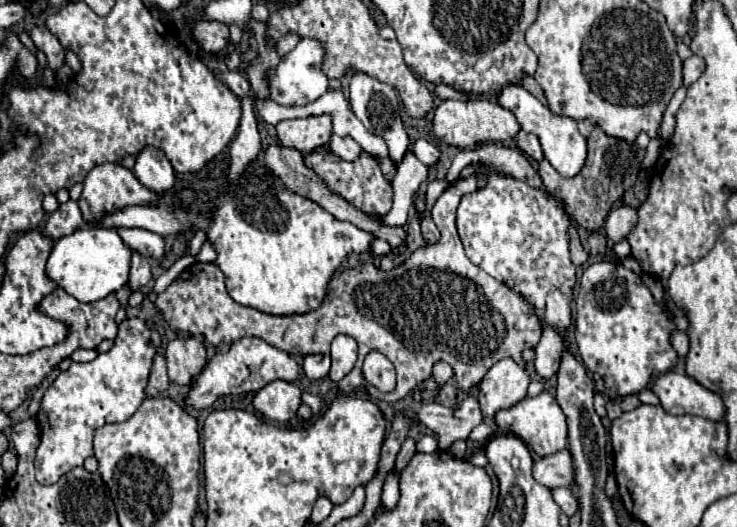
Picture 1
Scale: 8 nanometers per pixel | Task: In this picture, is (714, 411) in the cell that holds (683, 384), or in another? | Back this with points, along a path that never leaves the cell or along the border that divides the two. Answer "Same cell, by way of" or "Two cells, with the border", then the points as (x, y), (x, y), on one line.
Same cell, by way of (700, 395)

